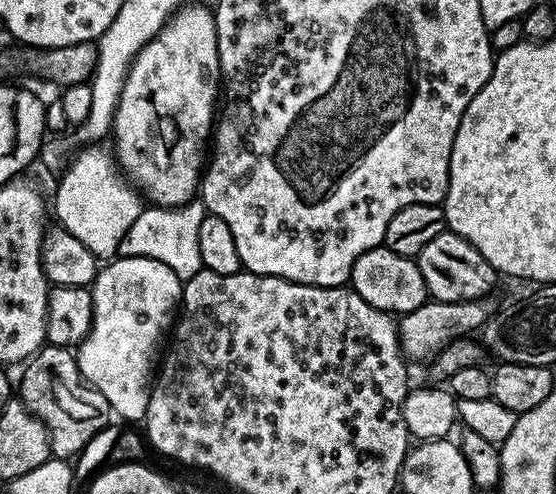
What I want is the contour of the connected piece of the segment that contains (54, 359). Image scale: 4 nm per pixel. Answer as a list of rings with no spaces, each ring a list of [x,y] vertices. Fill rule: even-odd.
[[[45,344],[23,369],[20,389],[18,385],[19,400],[48,428],[52,457],[72,459],[107,427],[108,417],[113,416],[110,403],[106,403],[106,395],[102,395],[102,391],[95,389],[80,374],[75,352],[63,345]]]

